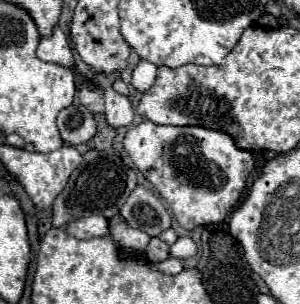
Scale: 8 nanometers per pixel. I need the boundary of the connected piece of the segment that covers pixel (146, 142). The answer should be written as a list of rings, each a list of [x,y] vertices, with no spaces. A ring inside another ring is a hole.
[[[142,121],[130,127],[122,139],[124,151],[130,155],[138,171],[154,185],[154,189],[166,199],[176,221],[192,231],[196,227],[206,227],[212,223],[222,223],[240,201],[240,193],[246,185],[248,173],[254,169],[254,155],[250,151],[238,149],[230,135],[222,131],[212,131],[206,127],[172,127],[156,125],[152,121]]]

